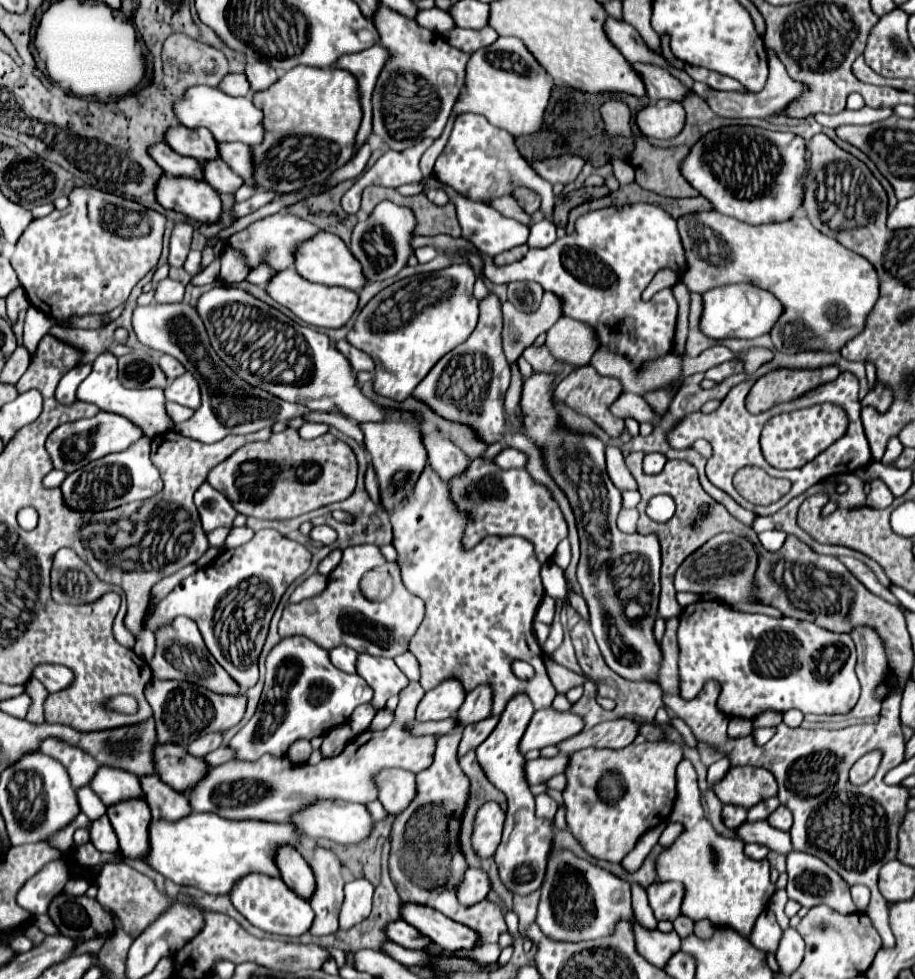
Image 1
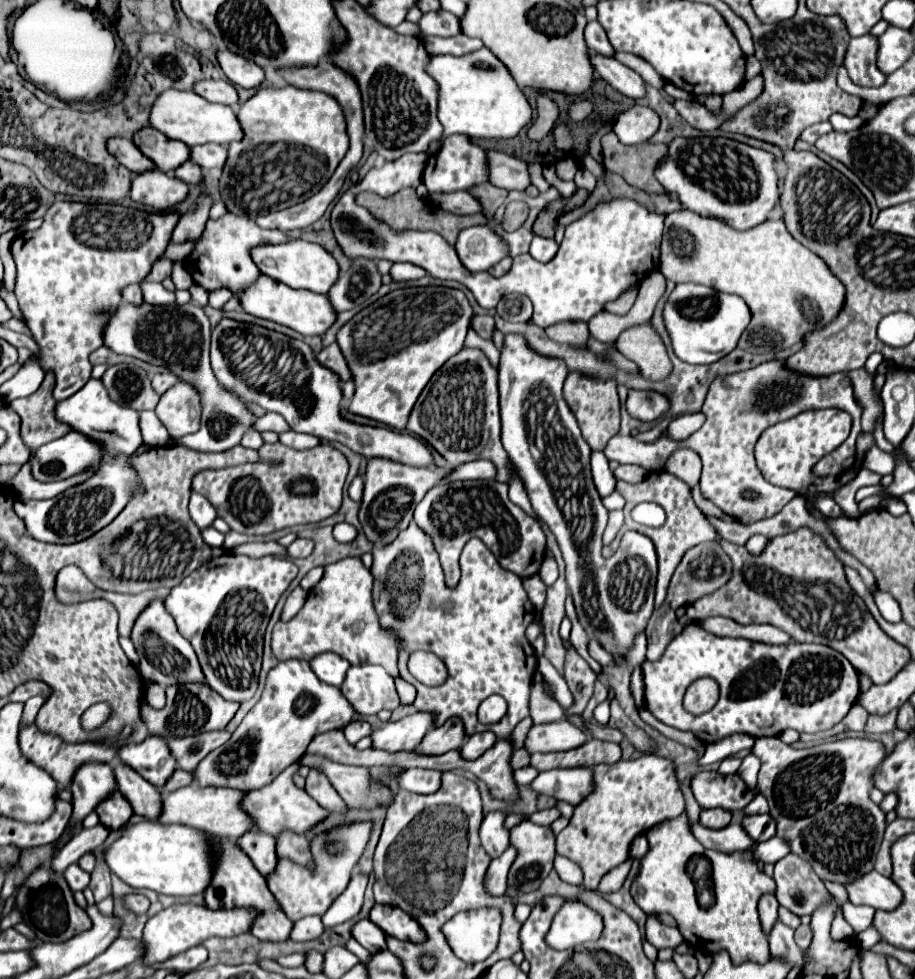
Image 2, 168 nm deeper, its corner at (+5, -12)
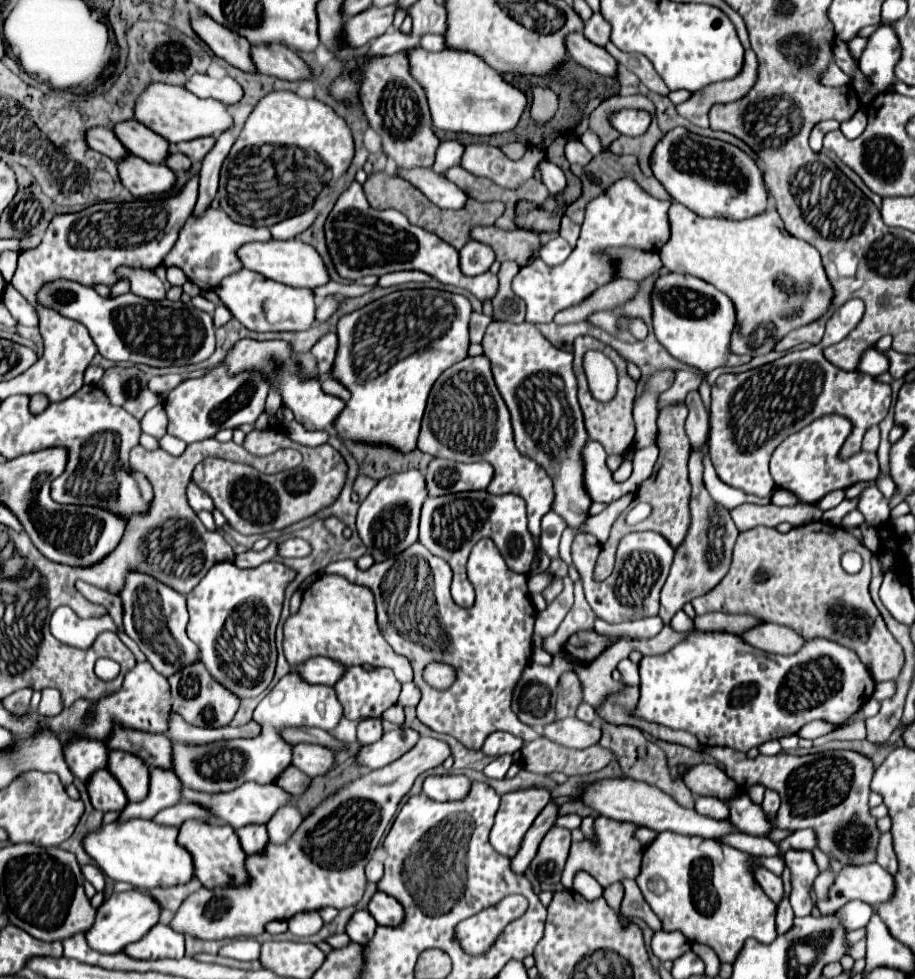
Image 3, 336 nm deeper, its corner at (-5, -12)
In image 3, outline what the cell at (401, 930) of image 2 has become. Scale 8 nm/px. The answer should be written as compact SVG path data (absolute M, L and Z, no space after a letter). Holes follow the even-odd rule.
M376 892L368 904L370 914L380 926L400 926L404 922L404 908L394 900L392 896L386 896L384 892Z

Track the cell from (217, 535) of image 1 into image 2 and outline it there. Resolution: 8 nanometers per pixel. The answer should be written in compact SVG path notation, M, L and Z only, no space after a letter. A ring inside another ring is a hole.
M208 526L202 530L202 538L208 546L214 546L214 548L220 548L222 542L224 542L224 534L220 534L214 526Z

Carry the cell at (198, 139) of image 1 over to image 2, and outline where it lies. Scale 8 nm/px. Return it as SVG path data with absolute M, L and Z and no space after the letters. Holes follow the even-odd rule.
M150 126L136 132L132 136L132 142L136 144L136 148L140 148L140 152L144 152L146 158L150 158L156 164L156 168L160 168L166 174L174 172L184 160L190 158L186 144L170 140Z

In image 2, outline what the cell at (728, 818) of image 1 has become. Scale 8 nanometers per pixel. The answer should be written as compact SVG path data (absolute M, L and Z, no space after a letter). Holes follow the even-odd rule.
M708 808L708 810L702 810L700 812L700 822L706 826L706 828L724 828L728 826L732 820L732 814L724 808Z

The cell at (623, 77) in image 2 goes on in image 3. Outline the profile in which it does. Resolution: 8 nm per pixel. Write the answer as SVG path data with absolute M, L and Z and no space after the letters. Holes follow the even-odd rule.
M584 34L568 36L566 48L568 48L570 58L574 62L578 62L580 66L594 70L602 76L610 76L610 78L618 76L618 62L606 52L606 48L600 48L600 46L592 44L590 40L586 40Z

